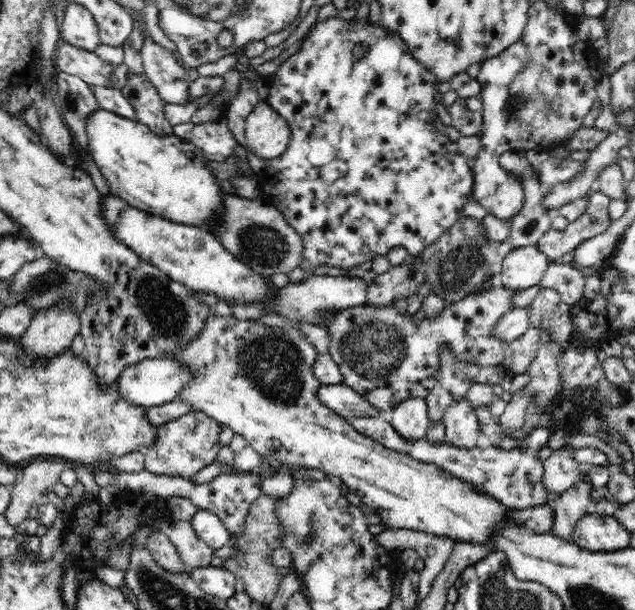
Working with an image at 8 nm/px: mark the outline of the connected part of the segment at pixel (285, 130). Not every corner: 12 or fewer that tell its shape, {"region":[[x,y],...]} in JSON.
{"region":[[261,100],[246,119],[245,140],[258,157],[286,151],[291,129]]}

